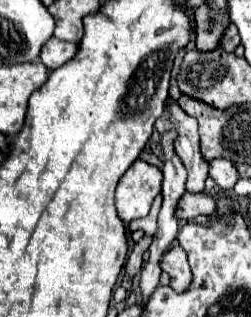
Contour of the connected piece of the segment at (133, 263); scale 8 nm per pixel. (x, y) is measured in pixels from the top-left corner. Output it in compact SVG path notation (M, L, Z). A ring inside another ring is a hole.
M144 236L138 244L136 244L136 248L132 250L132 254L128 256L128 262L126 262L126 278L130 280L130 278L134 278L138 272L140 272L140 268L142 268L142 254L144 254L144 250L148 250L148 244L152 242L152 236Z

